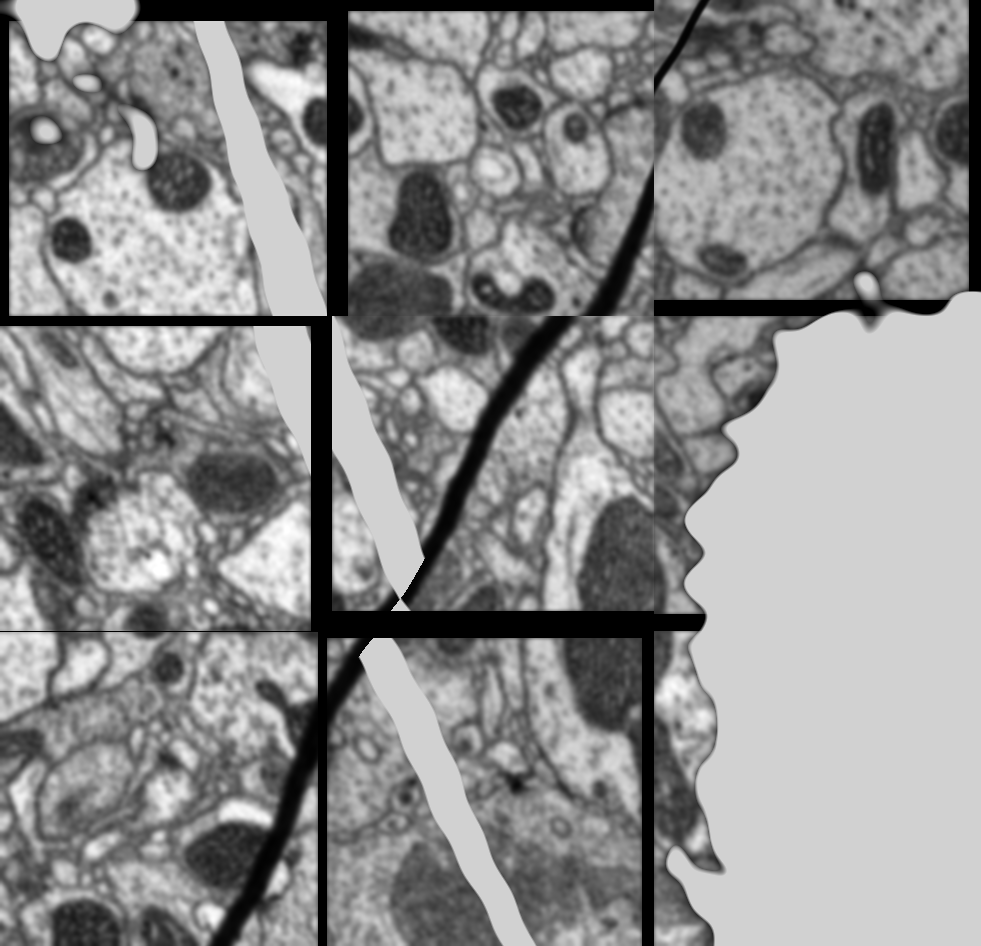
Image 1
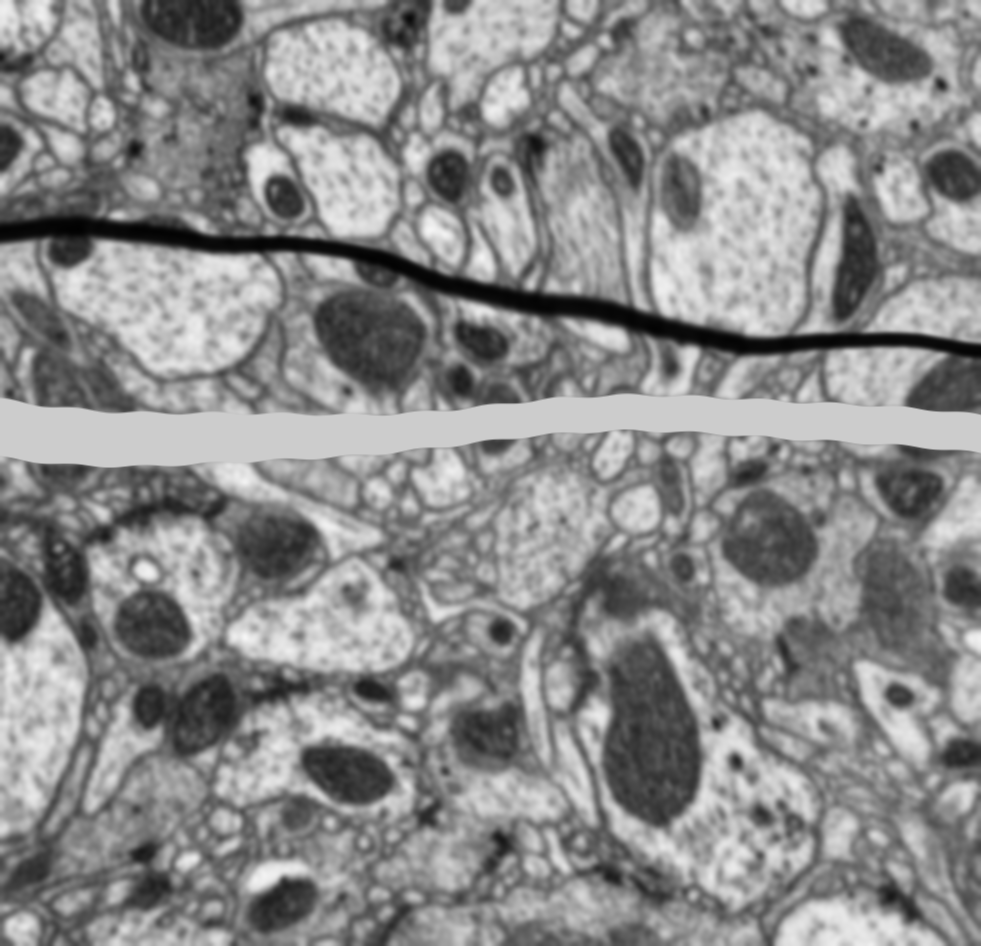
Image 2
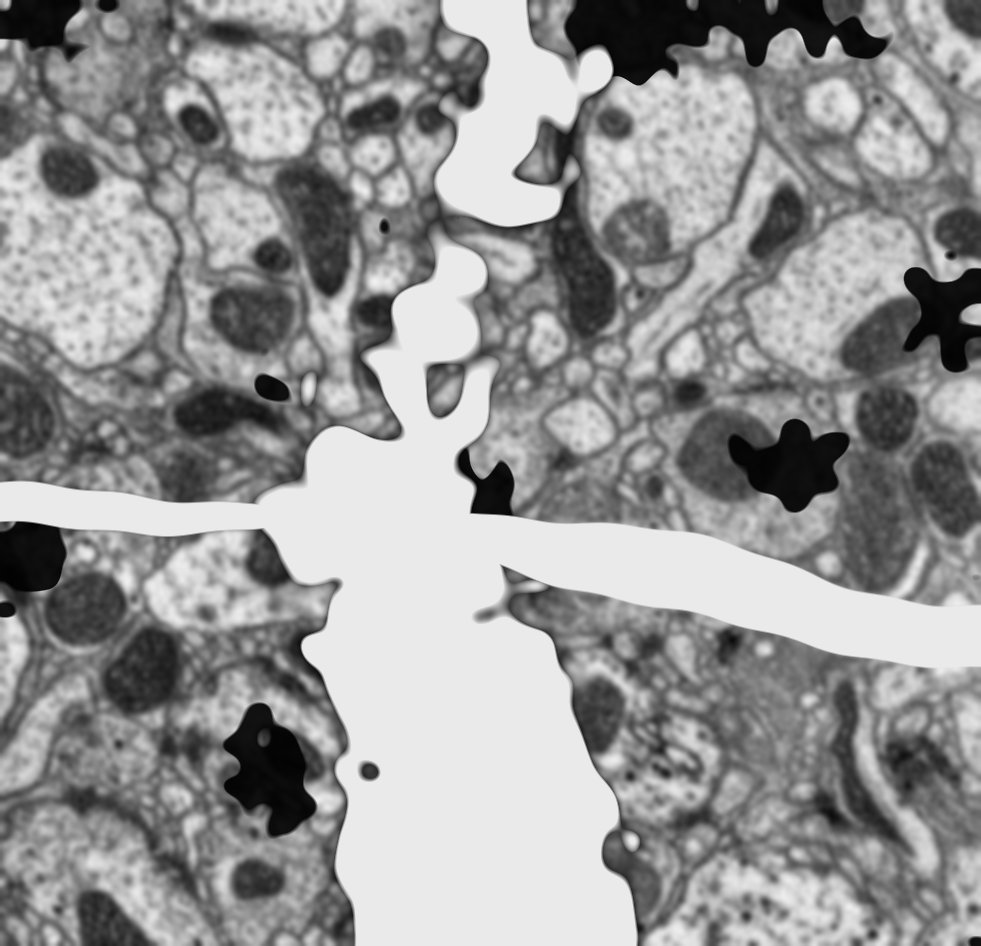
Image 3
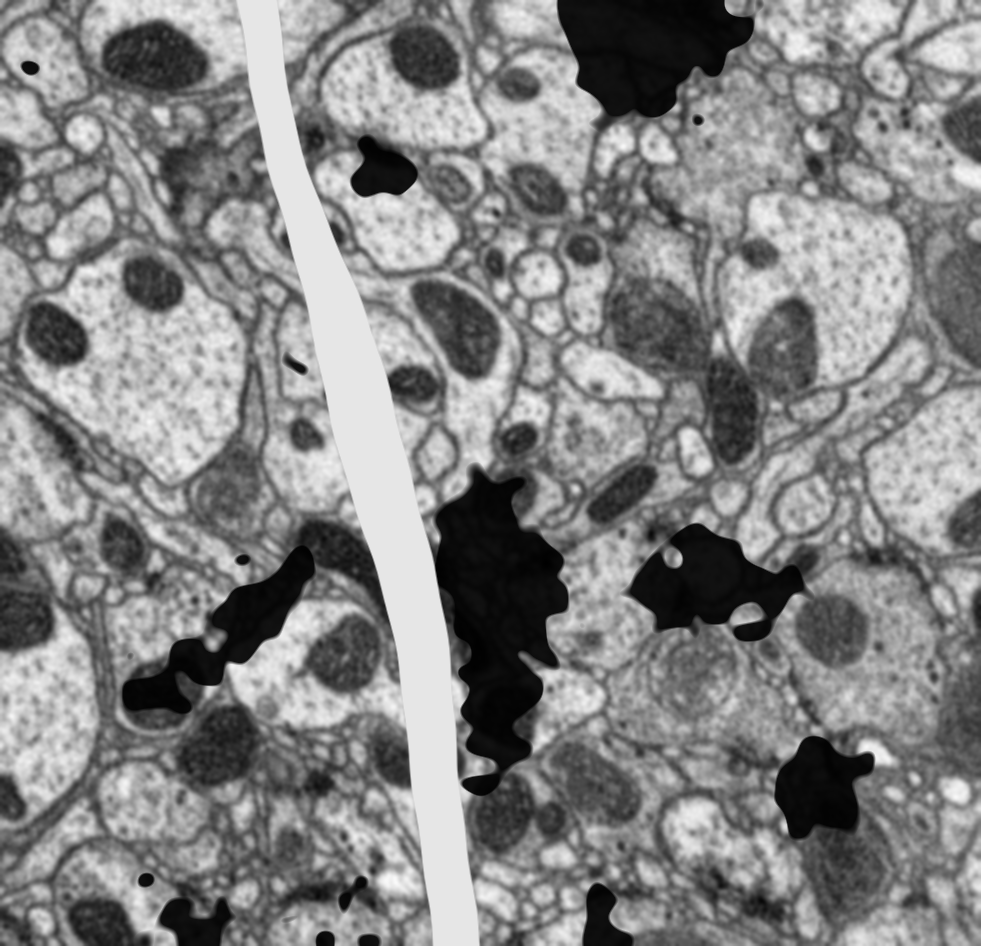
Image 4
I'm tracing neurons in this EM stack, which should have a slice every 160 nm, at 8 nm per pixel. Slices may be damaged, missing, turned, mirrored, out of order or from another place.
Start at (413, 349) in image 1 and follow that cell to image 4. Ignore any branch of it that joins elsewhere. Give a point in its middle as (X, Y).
(438, 456)

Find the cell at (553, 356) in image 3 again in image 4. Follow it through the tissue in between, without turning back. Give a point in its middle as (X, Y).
(694, 454)

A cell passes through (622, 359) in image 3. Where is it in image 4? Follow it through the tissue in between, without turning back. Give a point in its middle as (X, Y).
(730, 498)

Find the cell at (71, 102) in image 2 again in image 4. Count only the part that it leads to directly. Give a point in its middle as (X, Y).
(16, 115)

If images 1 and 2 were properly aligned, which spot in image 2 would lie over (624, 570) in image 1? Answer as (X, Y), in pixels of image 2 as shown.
(625, 649)

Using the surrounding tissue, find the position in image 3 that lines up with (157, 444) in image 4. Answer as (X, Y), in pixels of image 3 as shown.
(70, 327)

